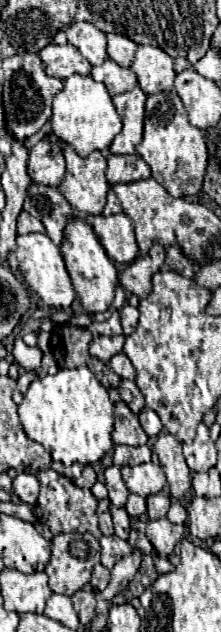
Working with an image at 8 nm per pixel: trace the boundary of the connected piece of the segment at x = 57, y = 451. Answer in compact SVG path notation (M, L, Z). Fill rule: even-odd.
M88 366L72 368L72 370L58 370L54 376L48 374L44 378L36 378L18 406L18 416L20 416L20 424L26 436L42 444L52 454L52 460L62 462L64 466L74 464L74 462L90 464L90 462L100 460L108 450L112 450L110 434L114 428L114 404L110 402L106 388L100 384L100 380L96 380L94 372Z

